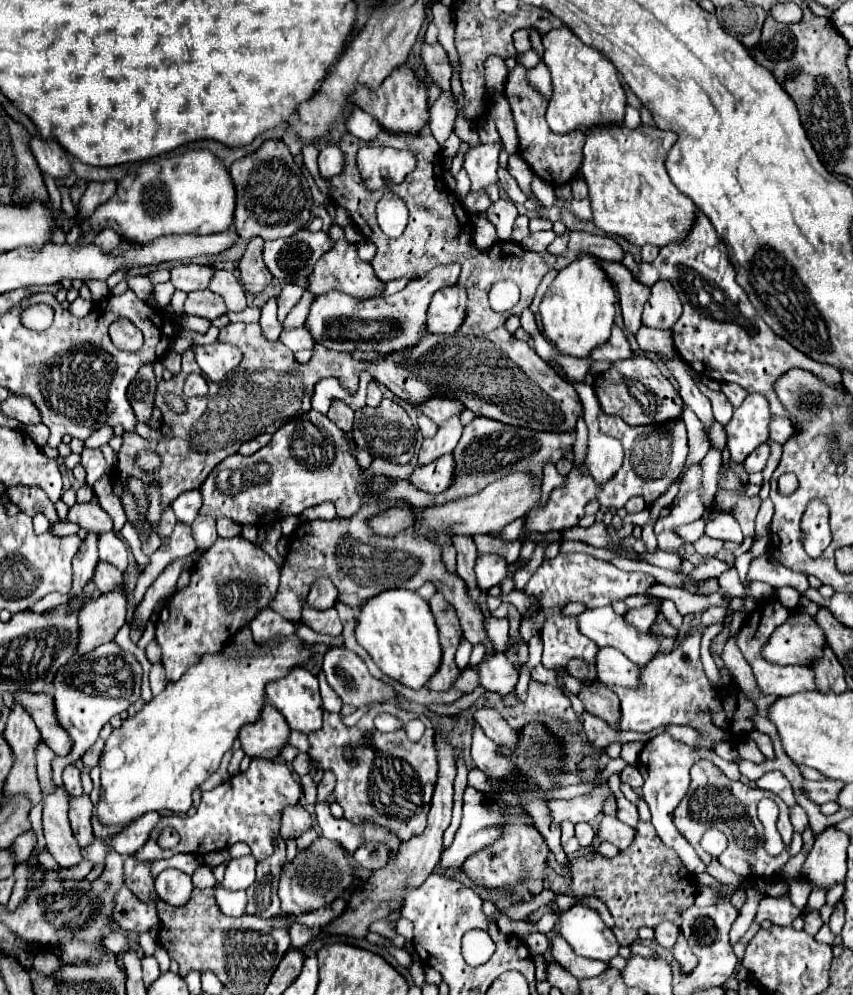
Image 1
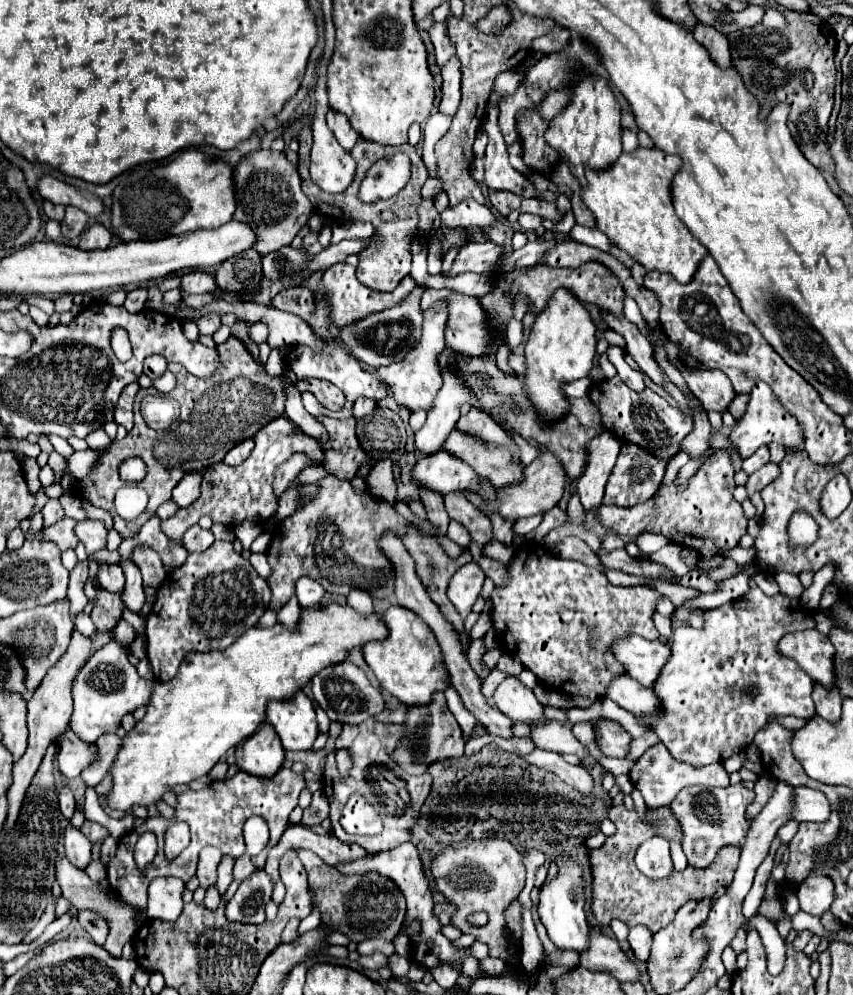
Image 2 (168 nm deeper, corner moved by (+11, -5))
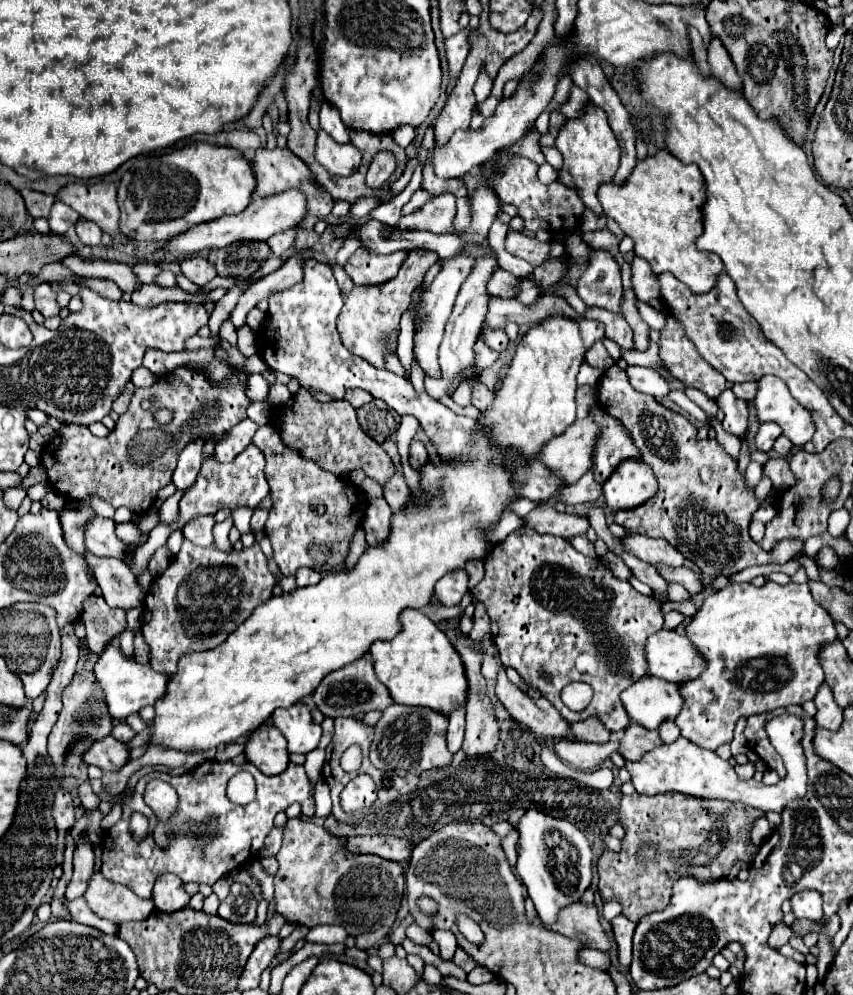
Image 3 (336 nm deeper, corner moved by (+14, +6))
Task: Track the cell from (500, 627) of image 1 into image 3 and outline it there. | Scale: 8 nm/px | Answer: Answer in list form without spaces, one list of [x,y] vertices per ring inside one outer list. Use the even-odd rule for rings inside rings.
[[[464,568],[448,572],[436,582],[434,590],[444,606],[458,604],[464,598],[464,594],[468,594],[468,572]]]

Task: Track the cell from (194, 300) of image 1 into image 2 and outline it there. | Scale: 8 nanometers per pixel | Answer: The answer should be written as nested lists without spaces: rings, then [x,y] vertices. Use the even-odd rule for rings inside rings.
[[[211,313],[211,315],[205,315],[205,317],[197,319],[195,323],[199,325],[199,331],[201,331],[201,333],[205,333],[205,335],[213,335],[213,333],[221,327],[221,317],[215,315],[215,313]]]

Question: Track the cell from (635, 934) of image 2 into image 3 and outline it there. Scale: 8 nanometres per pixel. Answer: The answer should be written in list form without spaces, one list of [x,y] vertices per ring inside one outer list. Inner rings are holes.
[[[616,916],[612,920],[612,928],[614,928],[614,936],[618,942],[618,960],[622,966],[630,966],[632,960],[632,936],[636,930],[636,924],[632,920],[628,920],[626,916]]]

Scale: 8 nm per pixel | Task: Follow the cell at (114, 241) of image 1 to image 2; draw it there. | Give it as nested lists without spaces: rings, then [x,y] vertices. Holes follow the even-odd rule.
[[[95,223],[95,225],[87,227],[87,231],[83,231],[79,247],[87,249],[87,251],[95,251],[95,249],[109,247],[109,241],[111,241],[111,233],[101,223]]]

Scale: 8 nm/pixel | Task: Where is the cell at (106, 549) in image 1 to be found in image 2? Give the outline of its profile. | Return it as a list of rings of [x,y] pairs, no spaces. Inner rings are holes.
[[[101,565],[99,573],[97,573],[97,579],[99,579],[99,583],[105,591],[119,593],[119,595],[123,593],[125,575],[123,575],[123,569],[119,565]]]

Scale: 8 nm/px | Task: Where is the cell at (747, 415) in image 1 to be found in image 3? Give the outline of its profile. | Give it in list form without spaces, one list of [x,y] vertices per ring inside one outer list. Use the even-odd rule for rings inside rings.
[[[762,376],[758,380],[758,392],[754,398],[756,416],[760,424],[776,422],[782,434],[790,438],[794,446],[804,446],[814,434],[814,422],[808,410],[804,410],[788,392],[788,386],[776,376]]]

